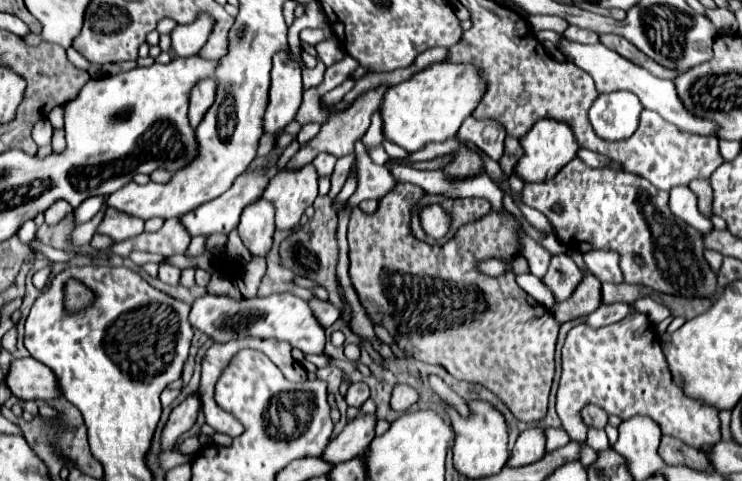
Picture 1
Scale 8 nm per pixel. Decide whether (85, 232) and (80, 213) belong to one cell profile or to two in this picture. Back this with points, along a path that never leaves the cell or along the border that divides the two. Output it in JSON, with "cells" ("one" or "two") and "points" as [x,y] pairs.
{"cells":"two","points":[[79,225],[87,223],[100,211],[104,197]]}

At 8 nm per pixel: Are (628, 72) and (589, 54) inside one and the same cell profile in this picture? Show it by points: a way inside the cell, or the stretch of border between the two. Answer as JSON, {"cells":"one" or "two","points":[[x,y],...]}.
{"cells":"one","points":[[609,65]]}

